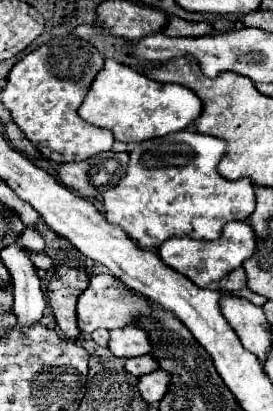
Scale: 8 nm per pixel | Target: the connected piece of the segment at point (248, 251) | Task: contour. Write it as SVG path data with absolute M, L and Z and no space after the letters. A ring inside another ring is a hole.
M228 222L218 240L206 242L206 240L194 240L190 236L182 236L182 238L174 236L158 248L158 256L164 264L168 264L170 268L176 268L180 274L190 278L196 286L200 286L200 288L218 288L218 282L228 272L242 266L242 262L252 256L254 244L256 244L254 232L250 230L248 222Z

